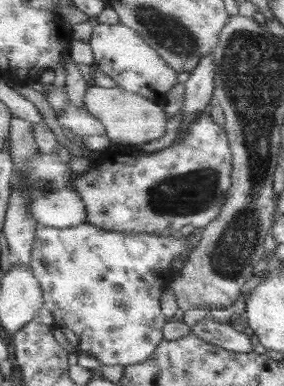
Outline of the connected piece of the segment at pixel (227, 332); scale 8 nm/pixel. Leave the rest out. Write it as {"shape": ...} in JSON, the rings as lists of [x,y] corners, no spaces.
{"shape":[[[208,315],[191,329],[196,336],[200,336],[212,344],[220,345],[222,348],[241,353],[252,352],[253,346],[250,342],[250,336],[244,332],[238,332],[231,322],[218,322],[211,315]]]}

